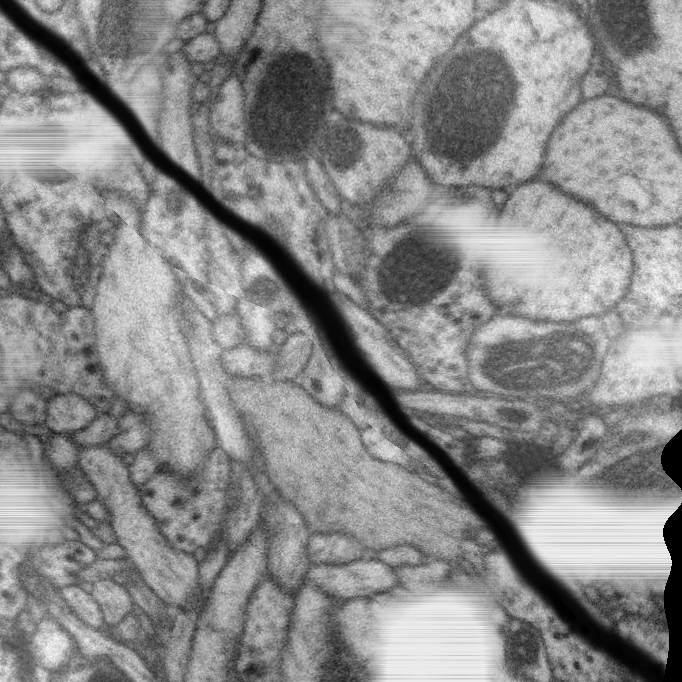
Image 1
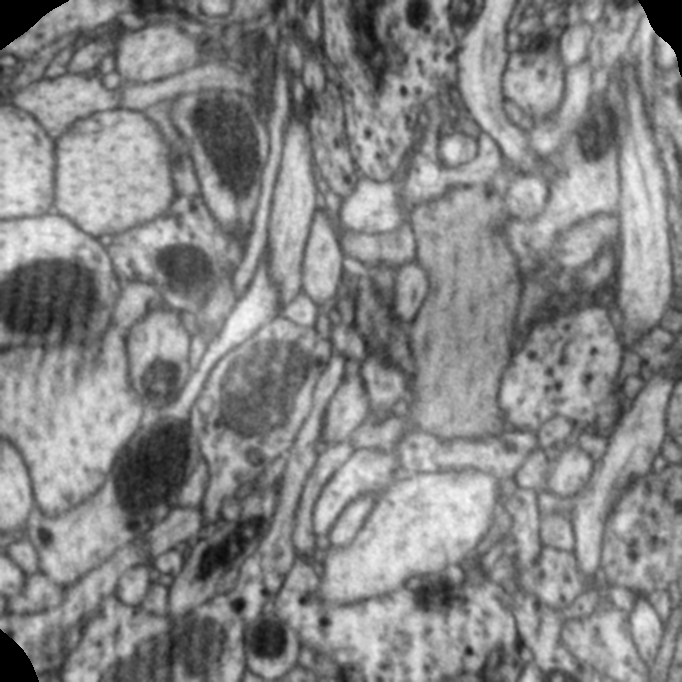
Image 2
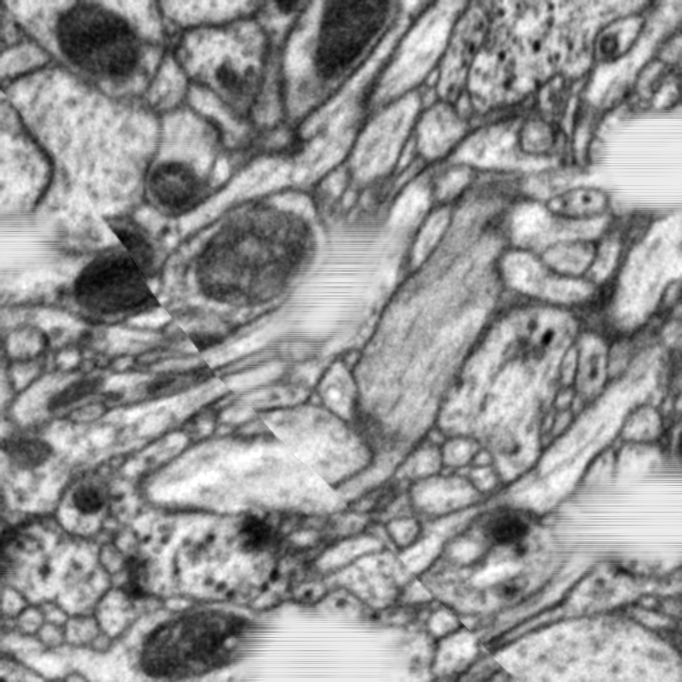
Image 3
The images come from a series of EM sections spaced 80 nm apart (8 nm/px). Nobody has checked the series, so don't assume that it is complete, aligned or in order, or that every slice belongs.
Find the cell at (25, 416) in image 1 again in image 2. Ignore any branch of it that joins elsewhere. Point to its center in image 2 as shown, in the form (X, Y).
(556, 580)

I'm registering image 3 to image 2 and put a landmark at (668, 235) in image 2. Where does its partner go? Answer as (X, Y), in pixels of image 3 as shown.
(662, 292)

